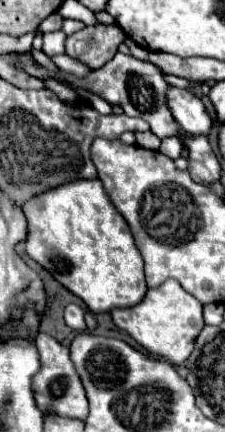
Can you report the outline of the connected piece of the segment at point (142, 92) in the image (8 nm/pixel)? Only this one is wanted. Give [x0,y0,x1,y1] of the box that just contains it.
[60,52,178,140]

